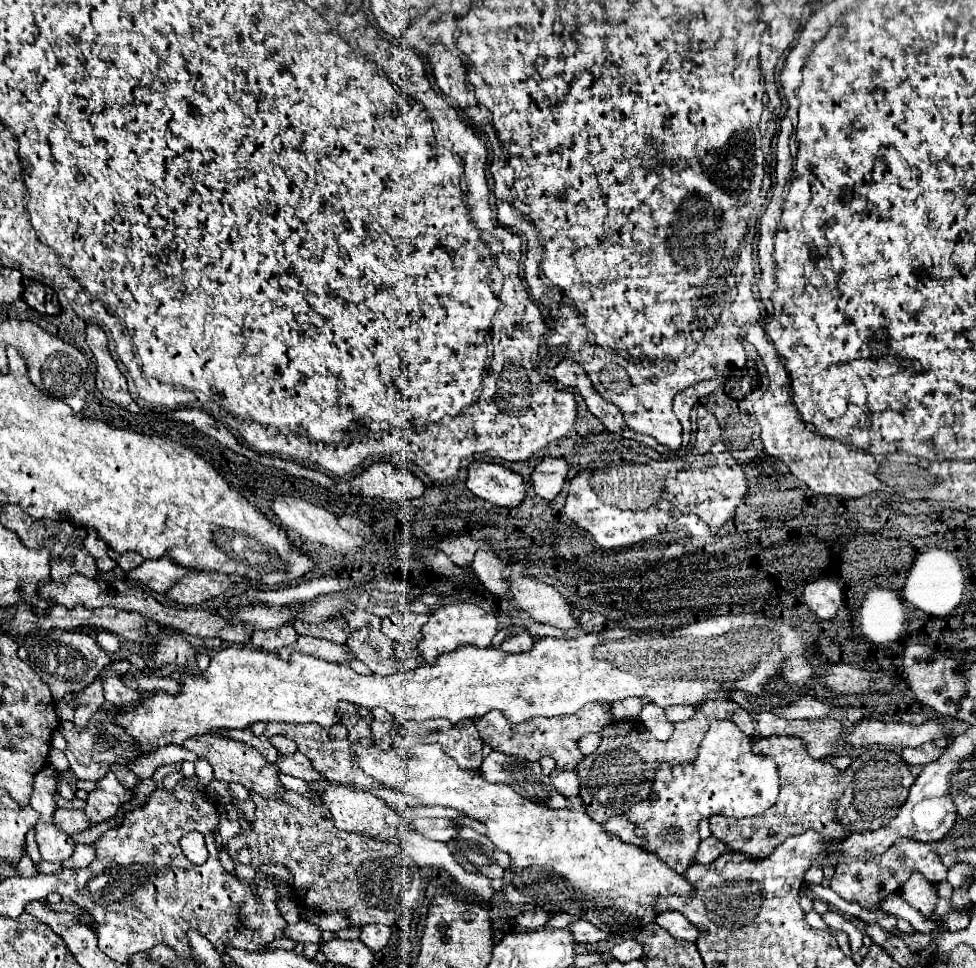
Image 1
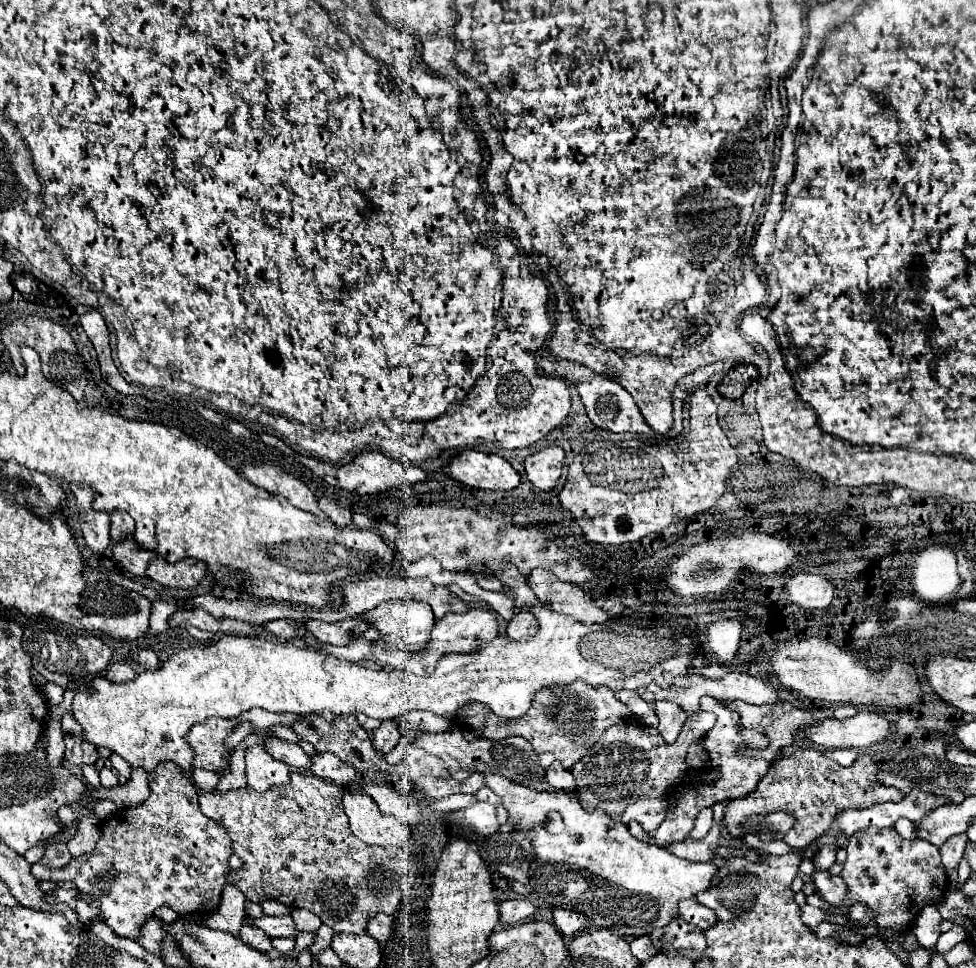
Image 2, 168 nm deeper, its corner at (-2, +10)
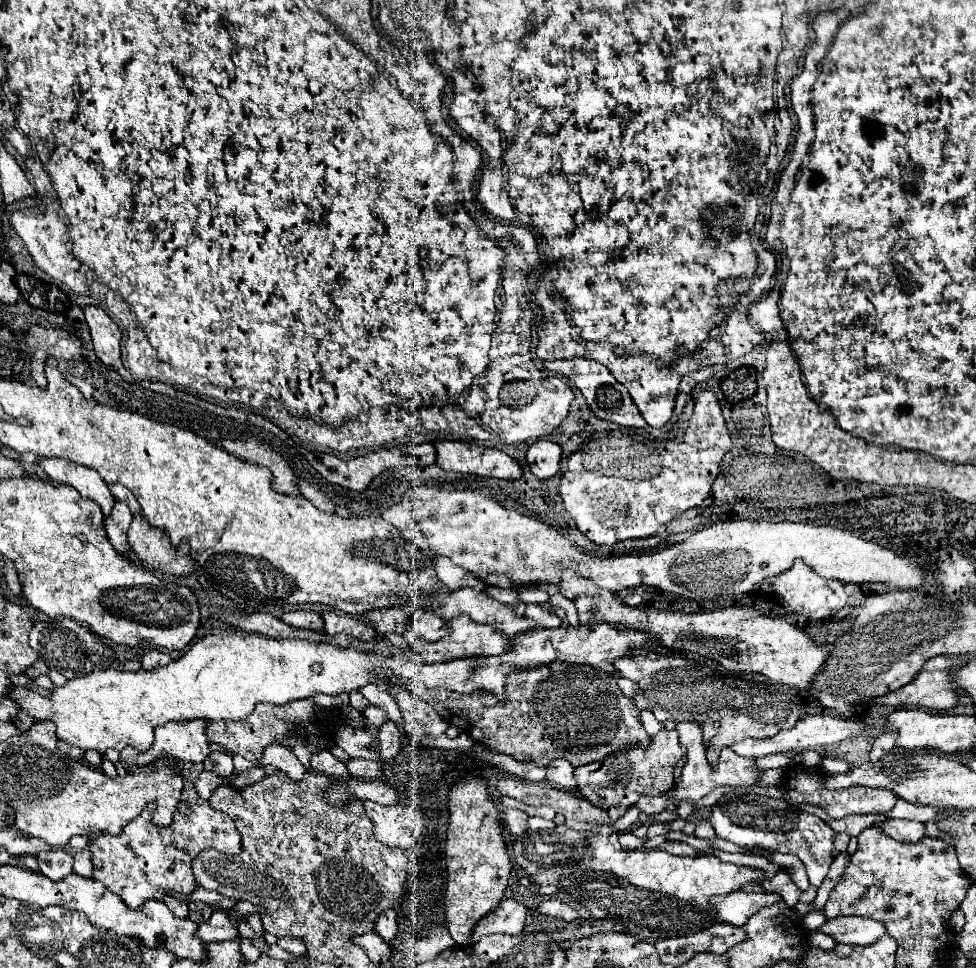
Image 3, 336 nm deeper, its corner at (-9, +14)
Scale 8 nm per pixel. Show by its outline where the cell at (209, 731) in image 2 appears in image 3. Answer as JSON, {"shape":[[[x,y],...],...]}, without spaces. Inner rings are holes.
{"shape":[[[181,720],[155,728],[155,742],[147,752],[133,748],[121,750],[121,764],[147,766],[157,758],[173,756],[183,762],[203,762],[209,756],[209,740],[205,738],[207,720]]]}

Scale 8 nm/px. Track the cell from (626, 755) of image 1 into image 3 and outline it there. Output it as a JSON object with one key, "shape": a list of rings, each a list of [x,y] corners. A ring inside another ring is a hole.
{"shape":[[[662,729],[659,734],[653,736],[649,748],[625,748],[611,756],[607,756],[601,762],[585,764],[581,768],[575,768],[577,778],[577,790],[583,798],[587,798],[591,804],[605,810],[611,820],[619,820],[629,806],[633,806],[641,796],[659,796],[673,788],[675,778],[673,770],[681,756],[686,755],[685,748],[679,744],[678,733],[674,730]]]}

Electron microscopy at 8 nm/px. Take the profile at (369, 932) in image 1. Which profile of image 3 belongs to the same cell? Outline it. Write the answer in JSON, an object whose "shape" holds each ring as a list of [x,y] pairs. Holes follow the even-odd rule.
{"shape":[[[385,910],[385,912],[379,916],[377,926],[375,926],[375,932],[377,932],[379,936],[383,936],[387,942],[395,936],[395,932],[397,932],[397,916],[395,916],[393,910]]]}

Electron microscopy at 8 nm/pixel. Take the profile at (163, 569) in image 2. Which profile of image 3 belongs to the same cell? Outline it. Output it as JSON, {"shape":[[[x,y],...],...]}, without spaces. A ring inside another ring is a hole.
{"shape":[[[143,514],[133,516],[127,540],[139,560],[147,562],[155,570],[169,574],[189,574],[195,570],[195,560],[190,556],[188,543],[183,541],[176,548],[163,530],[147,524]]]}

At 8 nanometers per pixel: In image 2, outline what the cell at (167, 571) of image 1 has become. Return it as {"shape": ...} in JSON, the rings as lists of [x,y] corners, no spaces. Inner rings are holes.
{"shape":[[[124,540],[124,542],[112,546],[112,554],[124,566],[126,572],[130,572],[134,576],[146,576],[146,568],[156,552],[140,550],[134,540]]]}

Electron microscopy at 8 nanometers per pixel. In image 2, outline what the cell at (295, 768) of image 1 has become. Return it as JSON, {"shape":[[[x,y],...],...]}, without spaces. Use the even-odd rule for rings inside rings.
{"shape":[[[320,752],[310,756],[310,772],[318,778],[324,778],[342,786],[346,786],[356,776],[354,766],[342,762],[334,754],[320,754]]]}

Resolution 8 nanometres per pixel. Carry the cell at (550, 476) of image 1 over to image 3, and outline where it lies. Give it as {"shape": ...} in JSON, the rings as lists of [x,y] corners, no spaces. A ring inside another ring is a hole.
{"shape":[[[545,438],[535,440],[527,450],[527,464],[537,478],[555,476],[561,466],[561,446]]]}

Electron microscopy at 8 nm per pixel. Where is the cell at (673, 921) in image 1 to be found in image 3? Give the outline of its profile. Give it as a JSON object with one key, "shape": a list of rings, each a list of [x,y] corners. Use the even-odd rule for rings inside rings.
{"shape":[[[731,892],[725,896],[715,896],[711,906],[715,908],[719,922],[729,922],[733,926],[745,926],[745,920],[749,916],[757,914],[765,904],[777,904],[777,900],[783,900],[781,894],[769,894],[769,892]]]}

